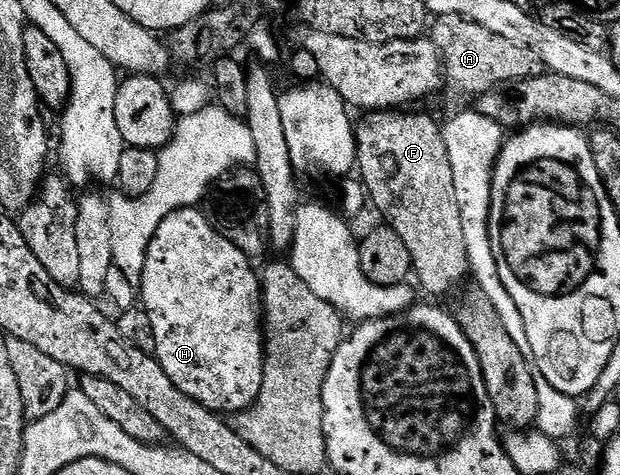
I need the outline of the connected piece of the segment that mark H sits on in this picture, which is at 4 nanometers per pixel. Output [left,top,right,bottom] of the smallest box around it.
[138,207,265,415]

